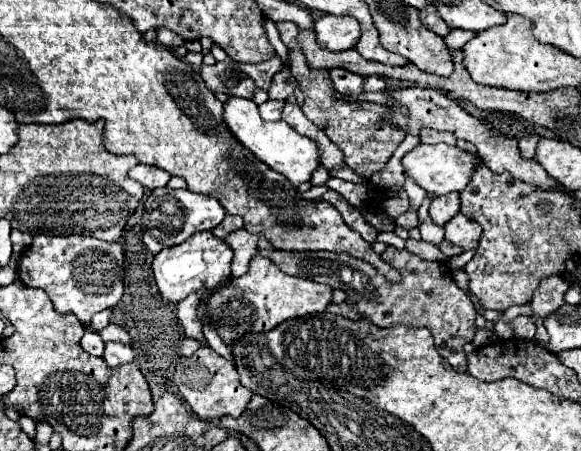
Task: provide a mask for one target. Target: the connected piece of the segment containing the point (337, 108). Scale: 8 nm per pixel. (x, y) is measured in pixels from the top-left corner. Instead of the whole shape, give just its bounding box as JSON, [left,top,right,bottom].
[276,21,404,177]

